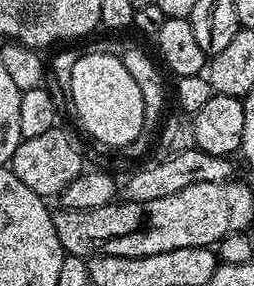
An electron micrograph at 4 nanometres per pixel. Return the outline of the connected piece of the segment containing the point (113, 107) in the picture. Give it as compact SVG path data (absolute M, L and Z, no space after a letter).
M89 52L69 68L69 96L77 111L77 120L109 148L125 148L136 142L145 132L143 94L135 86L135 78L127 74L120 55L109 52Z

